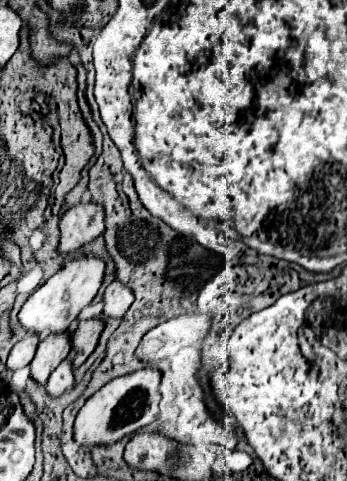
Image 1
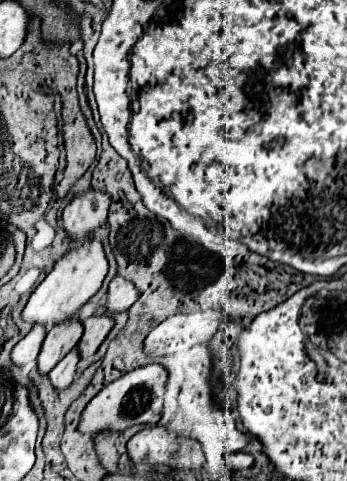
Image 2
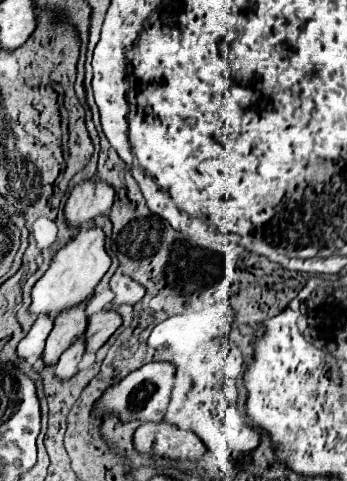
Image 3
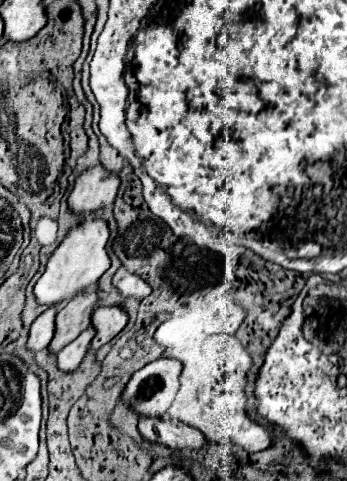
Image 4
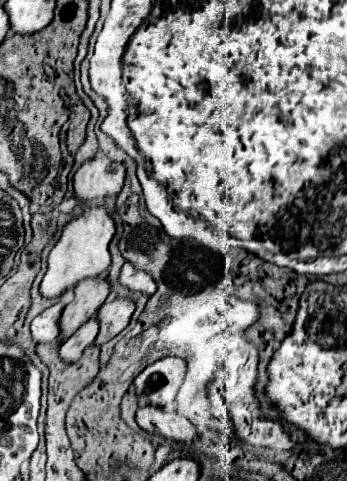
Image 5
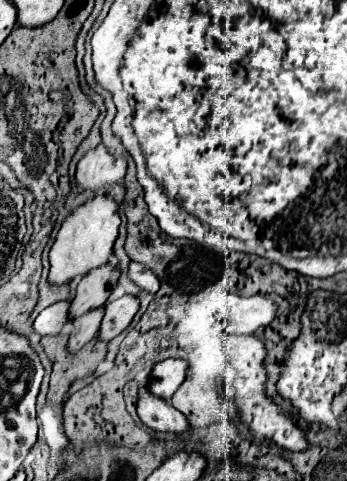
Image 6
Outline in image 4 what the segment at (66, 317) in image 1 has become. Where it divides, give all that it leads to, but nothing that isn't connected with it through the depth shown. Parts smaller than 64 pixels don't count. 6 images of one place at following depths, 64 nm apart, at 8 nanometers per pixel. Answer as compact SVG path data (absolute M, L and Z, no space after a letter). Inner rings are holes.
M86 218L84 222L74 226L60 242L60 246L52 252L46 264L46 272L36 282L34 286L36 300L46 306L52 304L64 306L66 300L70 300L76 292L80 292L80 288L92 288L92 284L96 284L98 278L110 268L110 256L106 252L108 238L110 238L110 228L102 218Z

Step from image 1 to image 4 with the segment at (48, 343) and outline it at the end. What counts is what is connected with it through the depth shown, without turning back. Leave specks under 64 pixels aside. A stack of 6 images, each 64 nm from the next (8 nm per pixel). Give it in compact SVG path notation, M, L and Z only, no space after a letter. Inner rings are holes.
M88 288L76 294L56 316L56 336L52 338L52 352L60 352L64 344L72 342L88 324L92 324L92 312L98 304L98 288Z

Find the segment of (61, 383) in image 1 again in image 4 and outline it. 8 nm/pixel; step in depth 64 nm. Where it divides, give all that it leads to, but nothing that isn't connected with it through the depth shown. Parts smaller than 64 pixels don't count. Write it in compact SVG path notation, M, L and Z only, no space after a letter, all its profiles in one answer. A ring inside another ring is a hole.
M88 326L78 338L74 338L70 344L66 344L58 352L58 364L60 364L60 368L64 368L64 372L72 372L72 368L78 368L86 350L90 348L90 342L92 342L94 334L96 334L94 326Z

